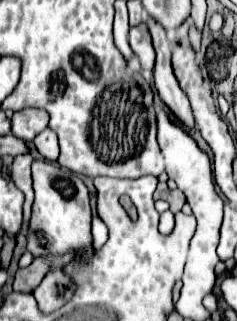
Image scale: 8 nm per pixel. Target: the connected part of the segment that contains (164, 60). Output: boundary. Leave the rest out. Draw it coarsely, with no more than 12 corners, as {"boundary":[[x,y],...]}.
{"boundary":[[148,20],[156,50],[154,86],[186,128],[194,128],[188,96],[170,66],[166,30]]}

